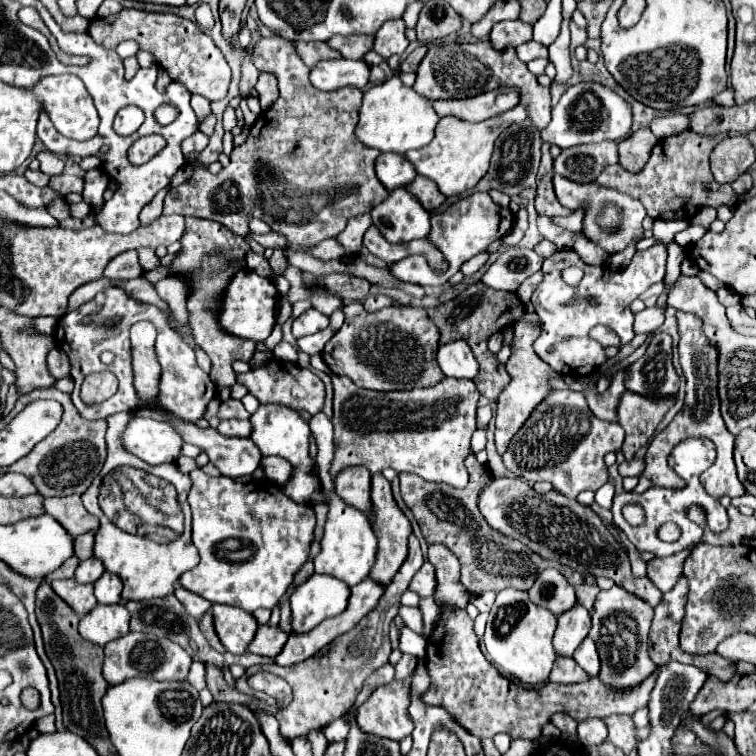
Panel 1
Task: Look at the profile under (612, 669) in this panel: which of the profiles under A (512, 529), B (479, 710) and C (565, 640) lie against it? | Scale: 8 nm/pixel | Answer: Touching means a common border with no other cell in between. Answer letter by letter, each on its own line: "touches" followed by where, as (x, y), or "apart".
A: touches (634, 594)
B: touches (626, 687)
C: touches (590, 623)

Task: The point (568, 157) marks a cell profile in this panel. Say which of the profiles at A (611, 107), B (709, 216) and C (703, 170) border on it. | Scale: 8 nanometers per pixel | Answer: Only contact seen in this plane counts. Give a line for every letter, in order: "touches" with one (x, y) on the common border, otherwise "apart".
A: touches (590, 143)
B: apart
C: touches (603, 169)

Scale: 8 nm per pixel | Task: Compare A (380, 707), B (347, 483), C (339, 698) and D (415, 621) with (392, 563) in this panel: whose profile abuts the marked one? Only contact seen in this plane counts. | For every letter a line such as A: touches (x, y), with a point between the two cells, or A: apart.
A: apart
B: touches (370, 498)
C: touches (404, 561)
D: apart

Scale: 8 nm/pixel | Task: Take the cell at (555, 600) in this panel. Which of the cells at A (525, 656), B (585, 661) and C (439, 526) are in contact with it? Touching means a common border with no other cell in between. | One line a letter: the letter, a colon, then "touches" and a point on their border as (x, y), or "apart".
A: touches (540, 605)
B: apart
C: touches (535, 580)

